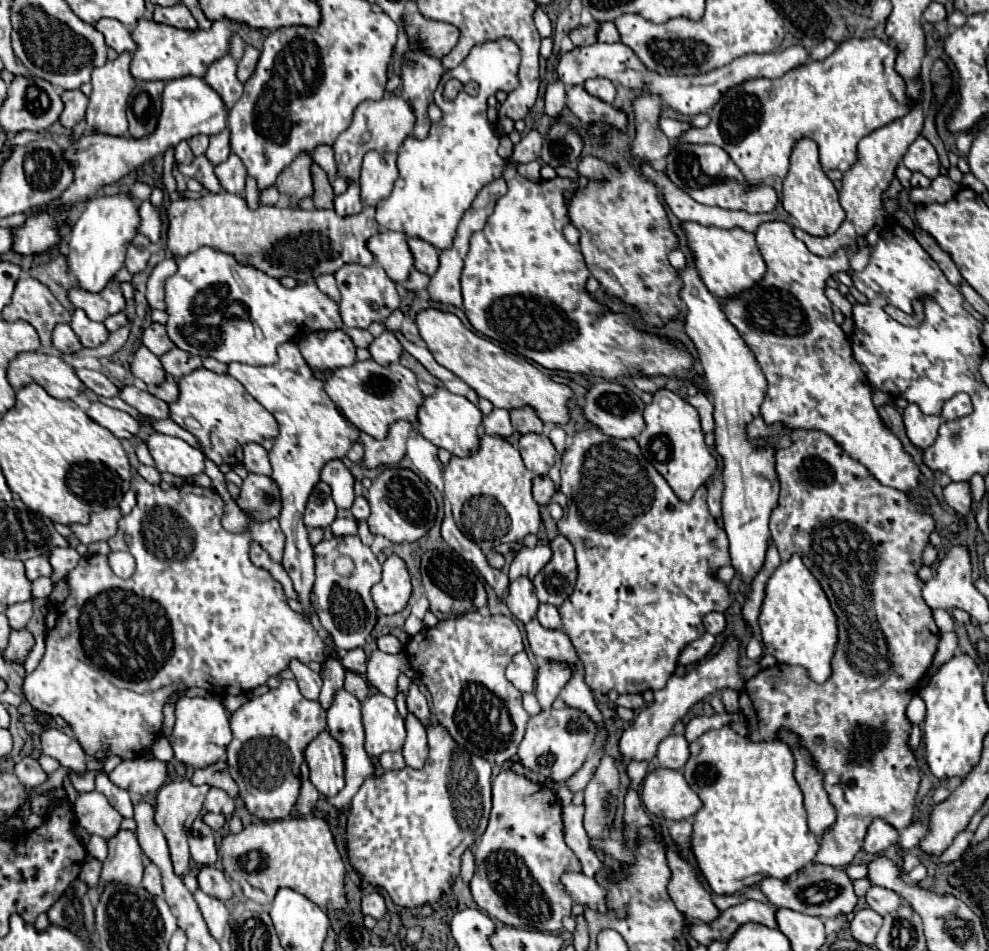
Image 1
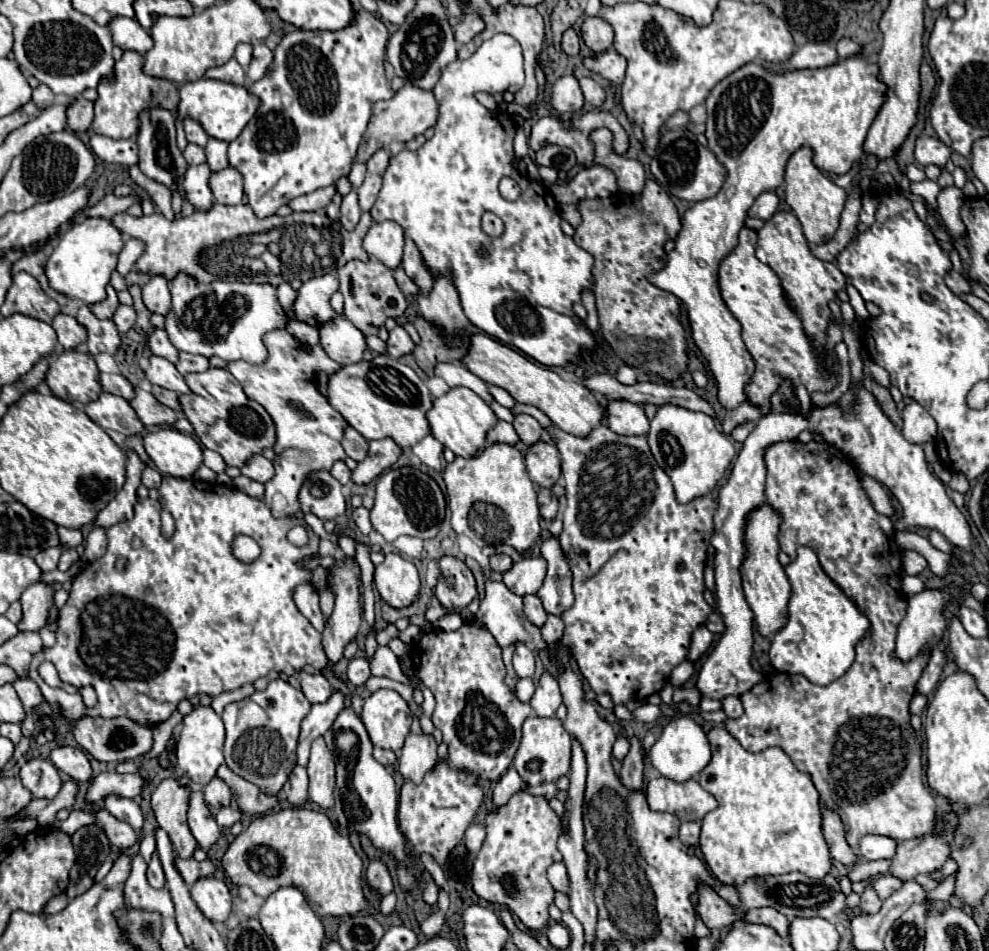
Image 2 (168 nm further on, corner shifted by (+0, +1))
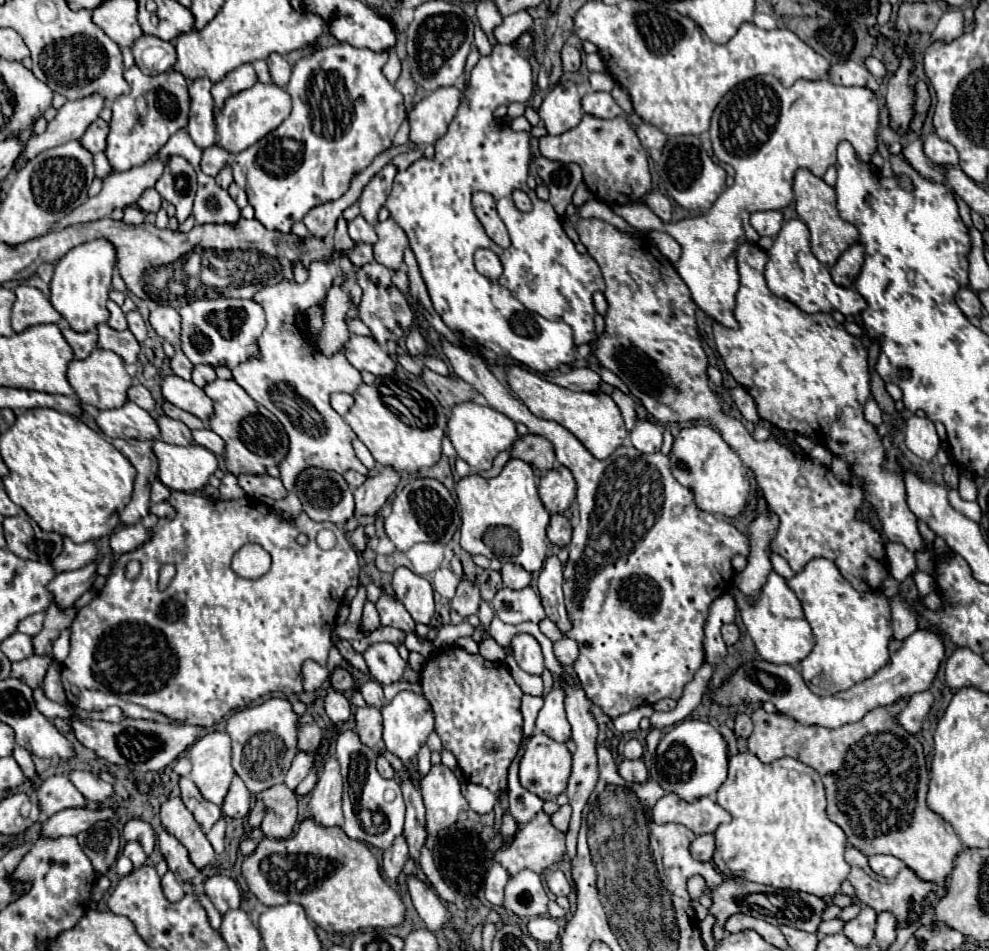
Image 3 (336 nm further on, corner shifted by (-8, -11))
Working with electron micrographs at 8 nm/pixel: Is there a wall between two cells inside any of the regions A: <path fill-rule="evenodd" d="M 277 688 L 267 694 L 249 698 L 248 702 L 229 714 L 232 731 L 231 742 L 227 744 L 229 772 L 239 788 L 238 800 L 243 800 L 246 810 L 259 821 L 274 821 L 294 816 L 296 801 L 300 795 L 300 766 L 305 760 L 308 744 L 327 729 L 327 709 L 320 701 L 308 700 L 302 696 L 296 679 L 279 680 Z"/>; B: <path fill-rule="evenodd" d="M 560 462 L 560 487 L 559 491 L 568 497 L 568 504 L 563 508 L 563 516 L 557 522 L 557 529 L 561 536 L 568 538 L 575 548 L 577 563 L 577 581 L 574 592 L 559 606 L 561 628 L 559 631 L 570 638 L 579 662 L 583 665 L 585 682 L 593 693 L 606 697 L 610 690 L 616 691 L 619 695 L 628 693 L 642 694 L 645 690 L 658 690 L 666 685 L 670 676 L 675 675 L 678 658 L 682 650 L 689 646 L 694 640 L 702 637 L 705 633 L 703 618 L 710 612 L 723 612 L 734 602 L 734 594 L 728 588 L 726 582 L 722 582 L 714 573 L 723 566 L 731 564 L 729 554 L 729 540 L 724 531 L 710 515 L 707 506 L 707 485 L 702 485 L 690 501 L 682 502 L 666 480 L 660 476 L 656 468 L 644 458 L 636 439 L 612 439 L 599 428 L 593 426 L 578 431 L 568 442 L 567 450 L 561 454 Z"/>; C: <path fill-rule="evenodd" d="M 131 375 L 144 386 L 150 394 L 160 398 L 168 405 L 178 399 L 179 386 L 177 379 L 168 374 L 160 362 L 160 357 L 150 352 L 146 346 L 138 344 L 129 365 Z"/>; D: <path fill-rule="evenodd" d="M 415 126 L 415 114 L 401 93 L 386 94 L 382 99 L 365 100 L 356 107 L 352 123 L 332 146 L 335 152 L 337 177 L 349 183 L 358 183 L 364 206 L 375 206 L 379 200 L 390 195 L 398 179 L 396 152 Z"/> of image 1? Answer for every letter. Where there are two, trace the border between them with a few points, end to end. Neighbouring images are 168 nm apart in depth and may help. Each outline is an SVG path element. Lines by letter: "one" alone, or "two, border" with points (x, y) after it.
A: one
B: one
C: two, border (166, 372), (161, 382), (145, 386)
D: two, border (395, 154), (392, 152), (370, 150), (362, 158), (358, 182)

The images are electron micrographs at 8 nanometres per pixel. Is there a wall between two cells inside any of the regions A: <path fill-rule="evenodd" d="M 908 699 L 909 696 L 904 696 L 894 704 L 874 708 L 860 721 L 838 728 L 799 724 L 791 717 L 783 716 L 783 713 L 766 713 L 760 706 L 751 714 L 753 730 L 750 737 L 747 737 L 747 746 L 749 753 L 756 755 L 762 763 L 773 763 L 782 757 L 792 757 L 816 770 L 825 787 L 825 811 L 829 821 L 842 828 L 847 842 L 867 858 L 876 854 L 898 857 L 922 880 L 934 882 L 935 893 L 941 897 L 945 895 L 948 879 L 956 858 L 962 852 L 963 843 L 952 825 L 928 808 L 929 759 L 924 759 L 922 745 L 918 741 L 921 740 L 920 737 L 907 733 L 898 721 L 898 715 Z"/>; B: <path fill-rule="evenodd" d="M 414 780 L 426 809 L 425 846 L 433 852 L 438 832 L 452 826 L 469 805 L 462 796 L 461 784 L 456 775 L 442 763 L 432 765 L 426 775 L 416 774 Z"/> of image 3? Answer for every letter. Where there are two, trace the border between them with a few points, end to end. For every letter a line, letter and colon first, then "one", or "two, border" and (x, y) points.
A: one
B: one

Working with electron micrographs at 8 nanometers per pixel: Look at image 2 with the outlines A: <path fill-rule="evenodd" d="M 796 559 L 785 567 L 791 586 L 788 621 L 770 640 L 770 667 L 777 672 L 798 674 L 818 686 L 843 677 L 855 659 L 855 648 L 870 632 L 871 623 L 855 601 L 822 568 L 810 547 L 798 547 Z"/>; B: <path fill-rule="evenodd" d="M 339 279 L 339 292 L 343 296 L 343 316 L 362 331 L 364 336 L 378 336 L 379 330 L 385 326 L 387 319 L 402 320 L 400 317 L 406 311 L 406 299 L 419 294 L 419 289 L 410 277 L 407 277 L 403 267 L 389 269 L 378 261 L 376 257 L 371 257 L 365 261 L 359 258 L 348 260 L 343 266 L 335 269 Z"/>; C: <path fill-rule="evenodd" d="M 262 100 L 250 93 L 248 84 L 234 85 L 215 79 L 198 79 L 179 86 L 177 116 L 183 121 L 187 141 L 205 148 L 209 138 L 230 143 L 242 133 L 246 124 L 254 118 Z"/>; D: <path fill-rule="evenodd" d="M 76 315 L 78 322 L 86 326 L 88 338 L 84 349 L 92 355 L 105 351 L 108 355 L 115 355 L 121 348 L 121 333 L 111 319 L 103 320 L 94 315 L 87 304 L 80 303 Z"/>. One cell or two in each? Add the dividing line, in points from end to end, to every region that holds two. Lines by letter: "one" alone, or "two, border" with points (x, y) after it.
A: one
B: two, border (393, 270), (392, 276), (395, 283), (407, 295)
C: two, border (182, 120), (189, 115), (194, 118), (209, 137)
D: one

